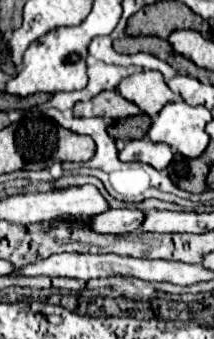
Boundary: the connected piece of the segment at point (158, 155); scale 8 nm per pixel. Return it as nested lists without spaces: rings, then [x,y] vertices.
[[[149,138],[129,140],[125,148],[119,152],[121,162],[145,162],[151,164],[157,170],[163,170],[169,166],[173,158],[173,152],[163,142],[151,142]]]

